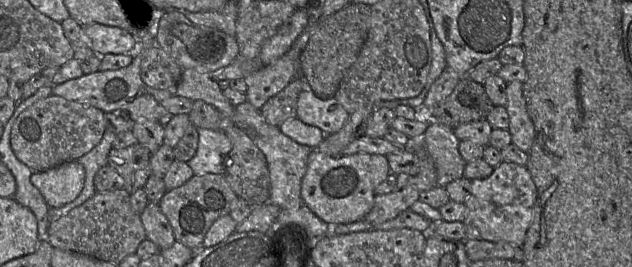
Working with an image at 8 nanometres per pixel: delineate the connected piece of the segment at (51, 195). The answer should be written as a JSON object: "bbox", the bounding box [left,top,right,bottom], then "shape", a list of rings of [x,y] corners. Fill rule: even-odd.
{"bbox":[30,160,85,208],"shape":[[[78,160],[70,161],[45,171],[34,171],[30,181],[41,192],[48,206],[57,208],[74,201],[79,196],[85,183],[85,170]]]}

